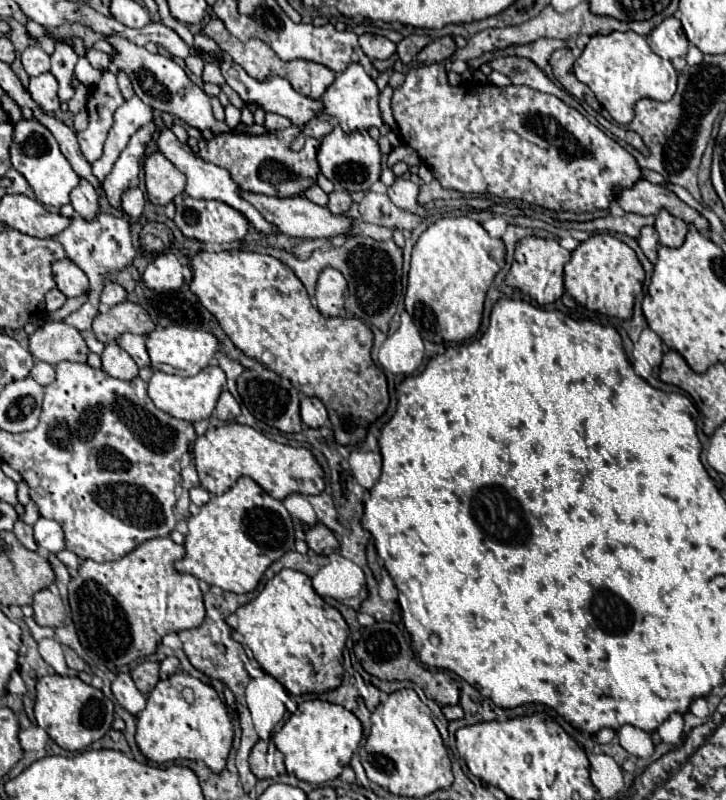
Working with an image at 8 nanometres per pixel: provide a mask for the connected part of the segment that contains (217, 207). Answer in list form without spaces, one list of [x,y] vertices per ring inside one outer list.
[[[184,197],[180,207],[178,207],[178,201],[174,201],[174,205],[176,205],[174,223],[182,231],[182,235],[196,239],[200,243],[206,243],[206,245],[226,245],[226,243],[240,241],[250,229],[248,221],[238,211],[234,211],[230,205],[222,201],[204,201],[204,199]]]

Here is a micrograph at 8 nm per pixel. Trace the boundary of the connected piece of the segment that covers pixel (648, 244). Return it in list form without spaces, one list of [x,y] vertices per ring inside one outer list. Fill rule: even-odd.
[[[642,227],[642,235],[638,239],[640,249],[650,259],[650,263],[656,263],[656,251],[658,251],[658,233],[654,227]]]

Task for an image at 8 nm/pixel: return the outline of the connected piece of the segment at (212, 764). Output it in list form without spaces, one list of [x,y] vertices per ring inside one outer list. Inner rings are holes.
[[[182,671],[170,675],[166,681],[158,681],[148,695],[144,711],[136,717],[136,745],[140,753],[154,763],[190,759],[202,761],[206,767],[210,767],[210,771],[218,773],[226,767],[232,739],[234,729],[226,705],[222,703],[218,693],[210,685],[204,685],[202,681]],[[184,687],[190,687],[194,691],[194,703],[184,701]]]

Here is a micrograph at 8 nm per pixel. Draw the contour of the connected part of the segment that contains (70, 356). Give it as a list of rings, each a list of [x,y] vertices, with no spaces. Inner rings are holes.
[[[46,321],[44,327],[30,335],[28,349],[36,359],[50,365],[56,365],[60,361],[86,363],[86,357],[90,353],[80,331],[62,321]]]

